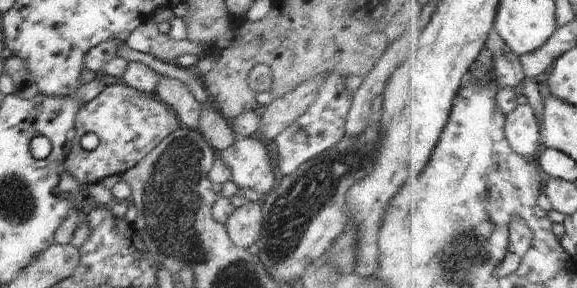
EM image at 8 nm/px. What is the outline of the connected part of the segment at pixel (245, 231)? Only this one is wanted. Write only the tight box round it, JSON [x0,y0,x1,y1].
[224,200,262,250]

